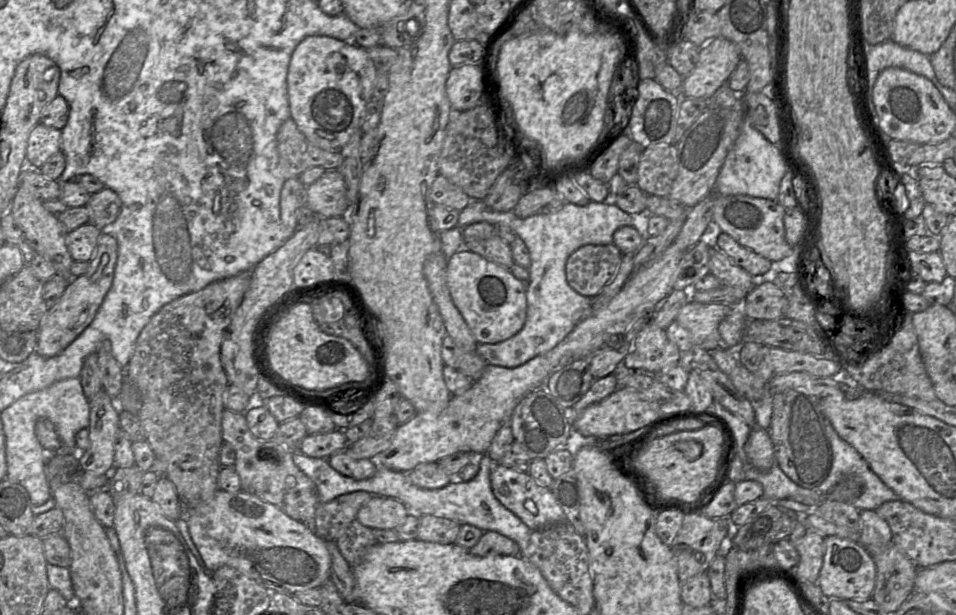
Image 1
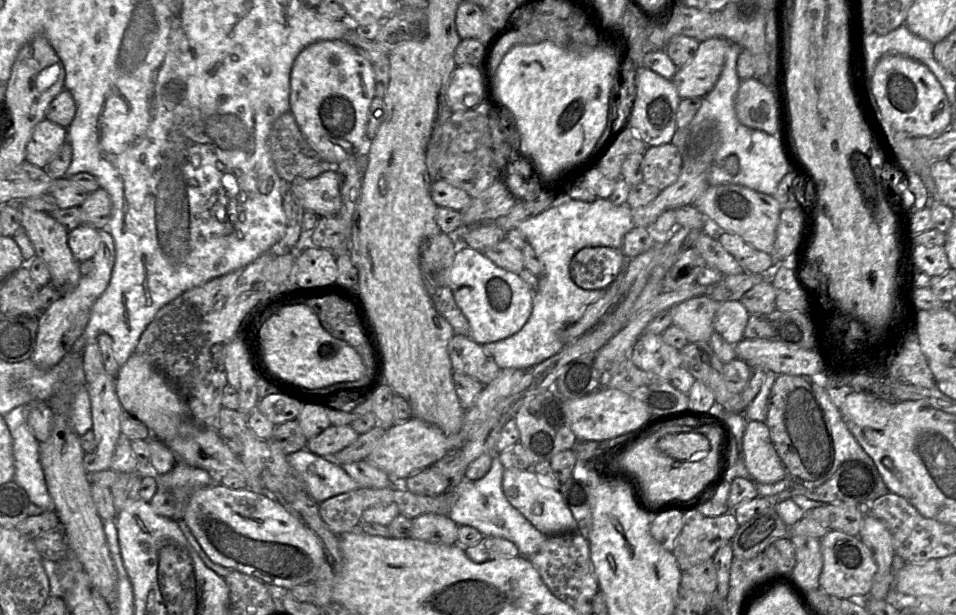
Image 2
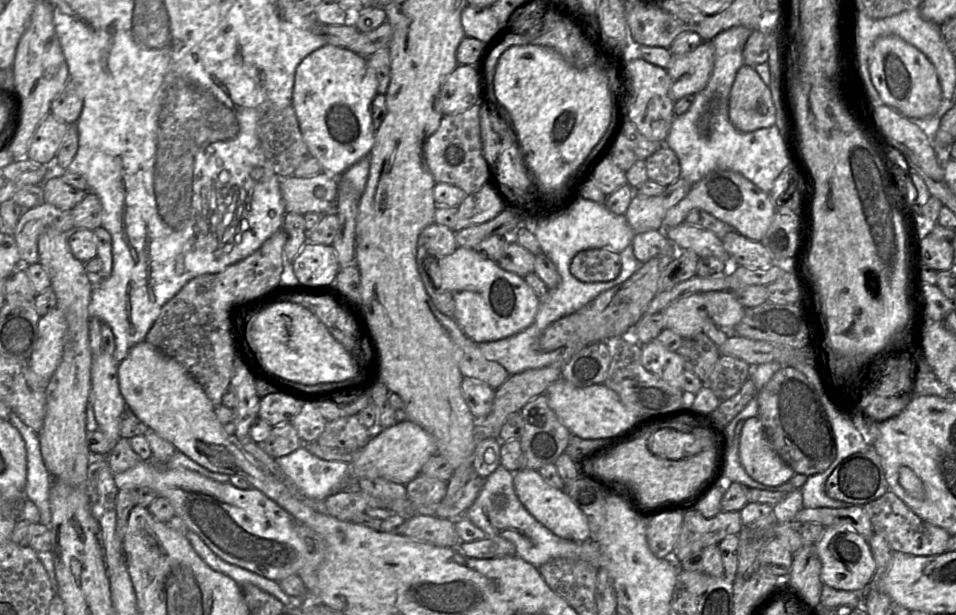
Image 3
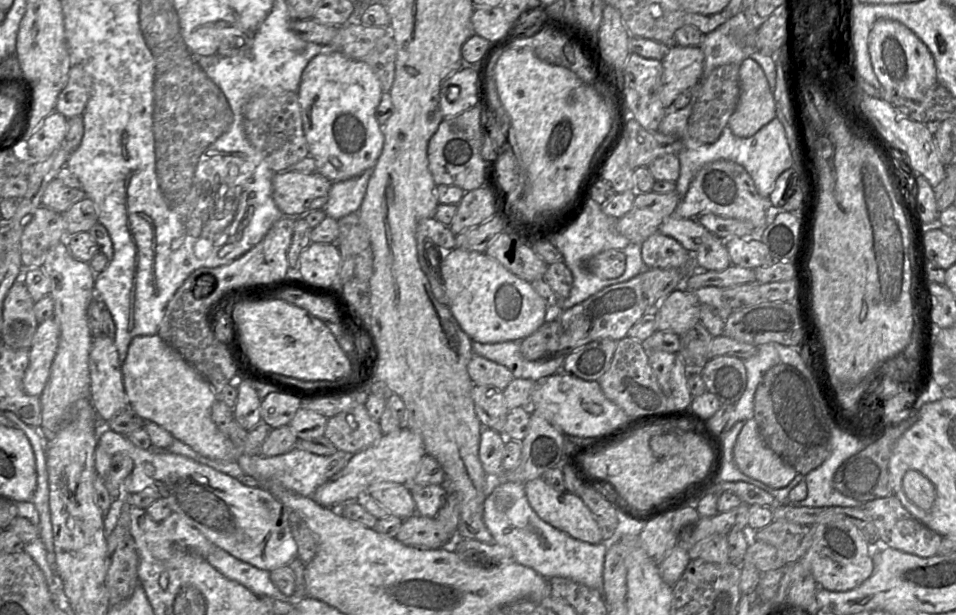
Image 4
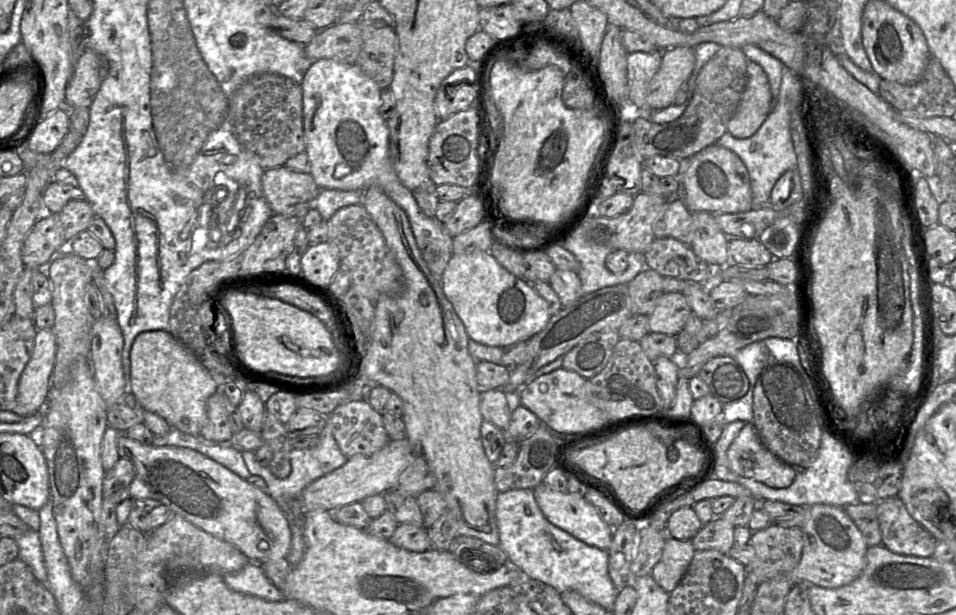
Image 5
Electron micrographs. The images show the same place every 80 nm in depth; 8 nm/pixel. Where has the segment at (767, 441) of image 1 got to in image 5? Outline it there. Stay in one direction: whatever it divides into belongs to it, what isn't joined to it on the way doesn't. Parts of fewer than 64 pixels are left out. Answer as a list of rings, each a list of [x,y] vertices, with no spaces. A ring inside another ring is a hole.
[[[753,422],[746,423],[727,451],[729,469],[774,489],[789,487],[797,469],[779,459],[762,443]]]

